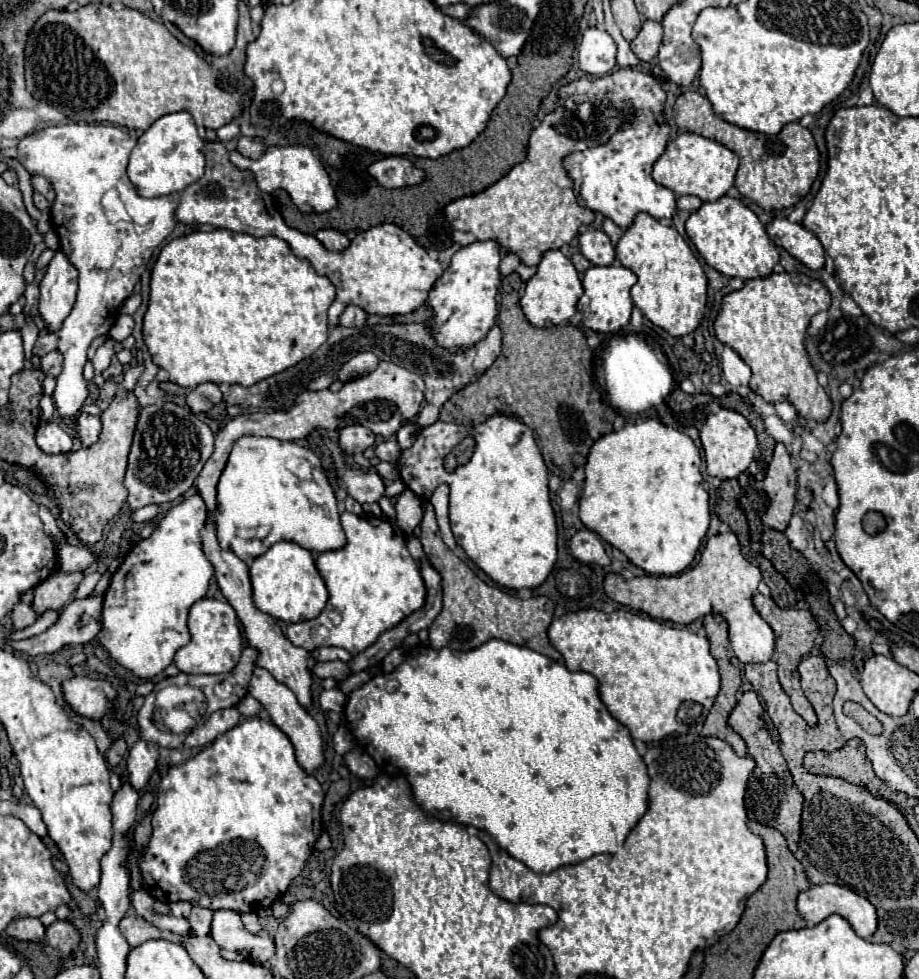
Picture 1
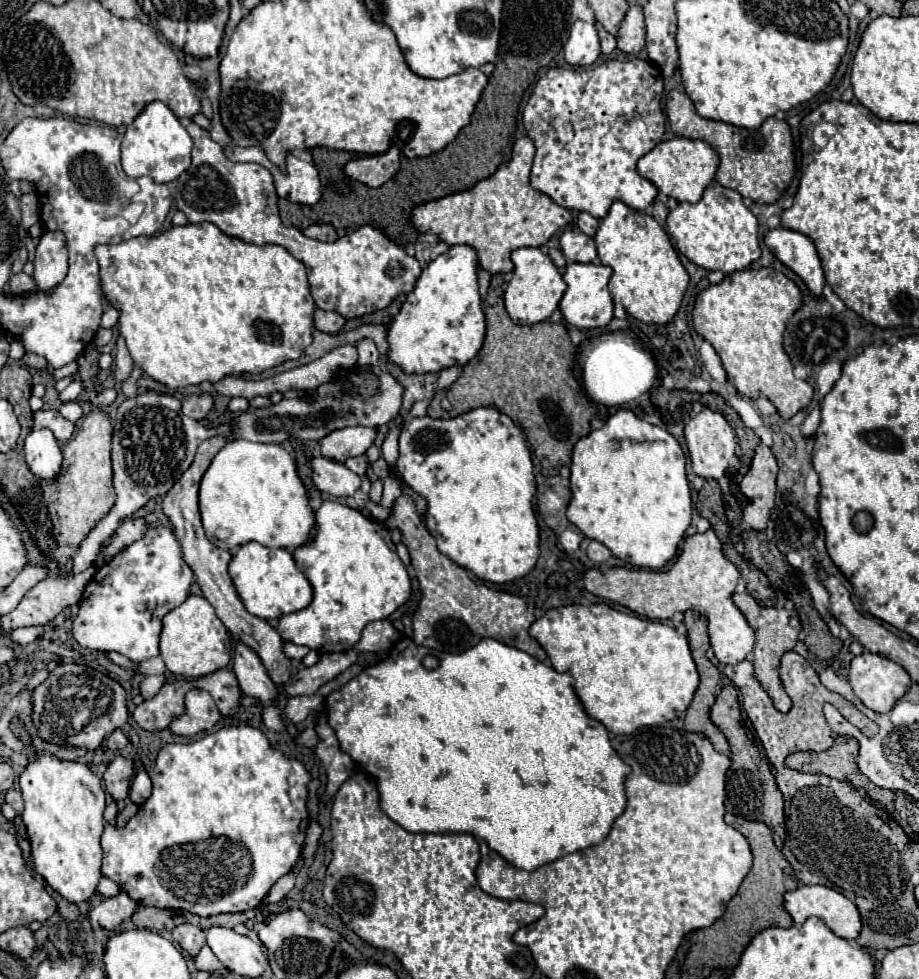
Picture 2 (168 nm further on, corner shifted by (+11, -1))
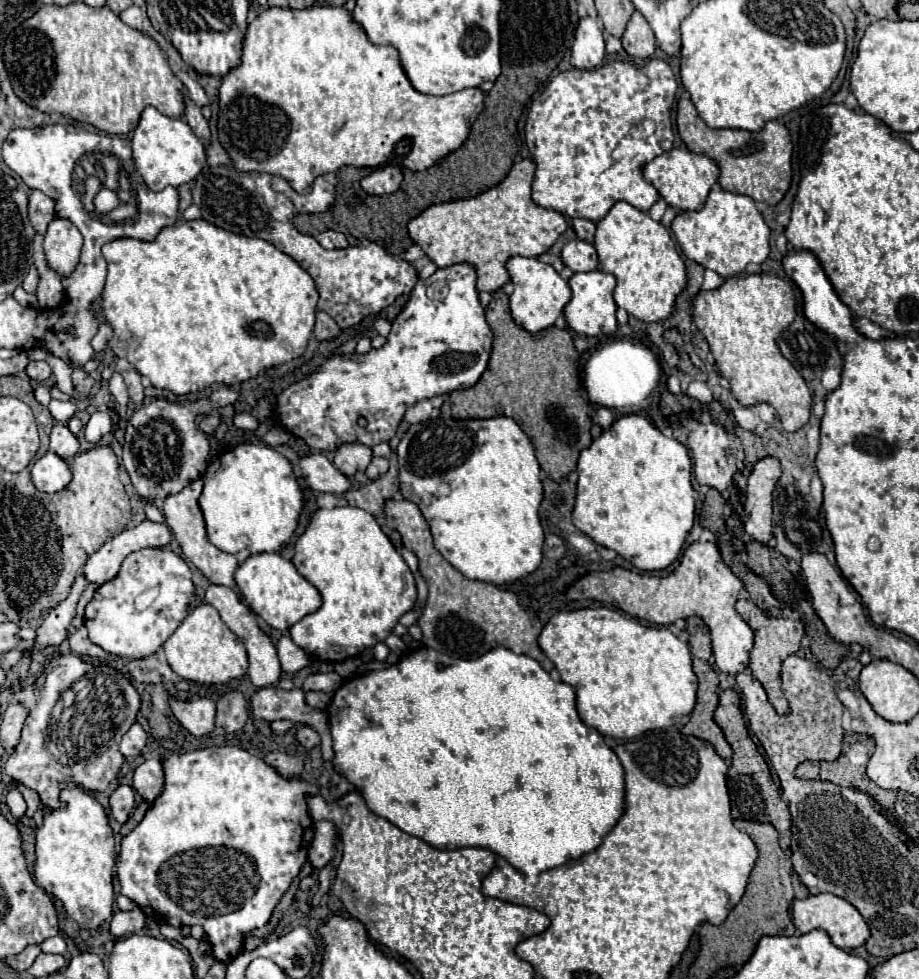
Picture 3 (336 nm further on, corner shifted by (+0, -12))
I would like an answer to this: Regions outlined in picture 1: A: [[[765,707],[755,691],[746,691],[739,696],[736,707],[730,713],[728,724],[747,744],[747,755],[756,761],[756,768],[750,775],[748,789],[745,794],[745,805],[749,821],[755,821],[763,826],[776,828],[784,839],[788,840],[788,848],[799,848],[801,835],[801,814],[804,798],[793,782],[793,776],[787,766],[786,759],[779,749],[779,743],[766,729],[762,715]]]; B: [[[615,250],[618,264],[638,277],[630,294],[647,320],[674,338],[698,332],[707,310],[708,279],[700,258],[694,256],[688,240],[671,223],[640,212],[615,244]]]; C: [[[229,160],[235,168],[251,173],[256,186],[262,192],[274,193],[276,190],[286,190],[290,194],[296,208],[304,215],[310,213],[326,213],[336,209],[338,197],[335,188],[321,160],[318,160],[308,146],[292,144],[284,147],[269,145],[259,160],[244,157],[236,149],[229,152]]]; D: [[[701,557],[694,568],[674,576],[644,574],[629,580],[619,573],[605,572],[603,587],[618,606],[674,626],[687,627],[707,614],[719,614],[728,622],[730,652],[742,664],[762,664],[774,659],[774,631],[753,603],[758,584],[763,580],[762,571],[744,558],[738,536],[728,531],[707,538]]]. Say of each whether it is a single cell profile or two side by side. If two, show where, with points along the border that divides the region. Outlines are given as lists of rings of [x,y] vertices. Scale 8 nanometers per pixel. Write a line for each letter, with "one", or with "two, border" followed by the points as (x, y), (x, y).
A: one
B: one
C: one
D: one

